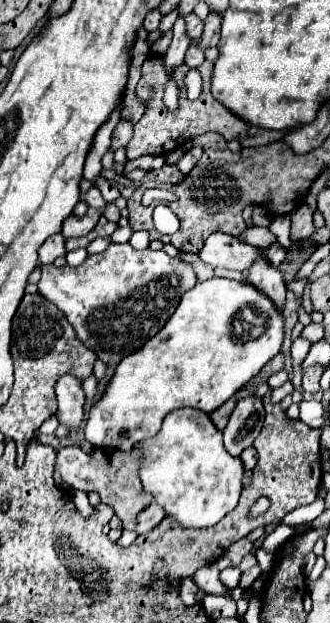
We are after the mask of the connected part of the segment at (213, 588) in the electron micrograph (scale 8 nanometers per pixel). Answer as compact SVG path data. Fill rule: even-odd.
M215 562L199 568L197 574L193 576L193 580L195 580L195 584L197 584L203 592L207 592L207 594L223 594L223 596L229 594L229 588L227 588L227 586L221 582L221 578L219 578L219 568L217 568Z

